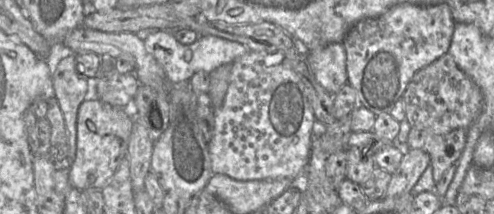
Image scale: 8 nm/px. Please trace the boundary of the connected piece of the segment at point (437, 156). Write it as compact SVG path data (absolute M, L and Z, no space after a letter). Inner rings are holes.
M411 127L404 148L420 149L429 155L436 184L444 172L458 161L466 143L466 130L457 128L447 134L436 134L428 128Z

